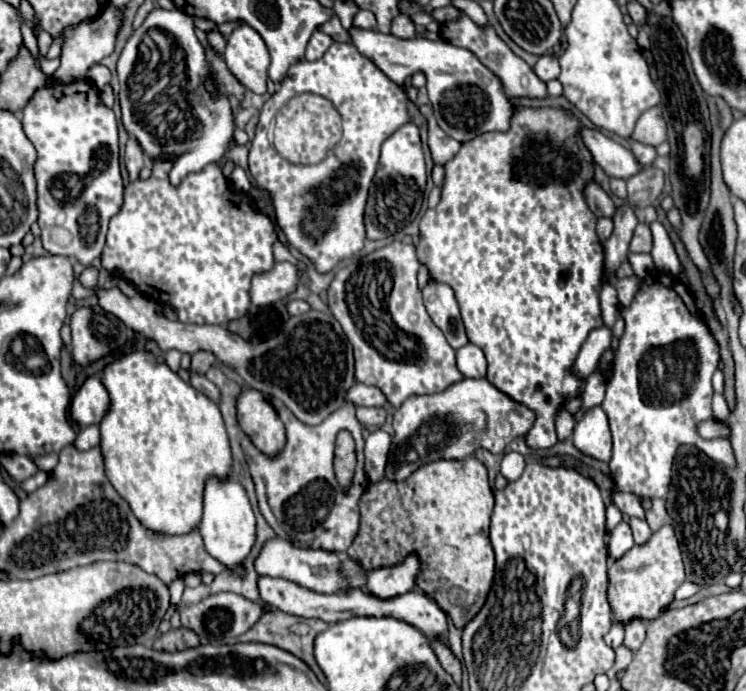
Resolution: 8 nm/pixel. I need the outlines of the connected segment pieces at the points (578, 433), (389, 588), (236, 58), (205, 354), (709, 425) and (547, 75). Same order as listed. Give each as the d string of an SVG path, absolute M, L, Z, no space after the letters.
M600 406L584 410L582 418L576 422L572 442L584 454L608 462L612 456L612 438L608 428L608 418Z
M410 552L400 564L384 566L368 572L366 590L378 598L394 598L406 594L414 588L416 576L420 572L420 556Z
M240 24L228 36L224 62L230 72L252 92L264 94L268 82L270 56L262 36L248 24Z
M198 350L192 354L192 368L190 370L196 370L198 374L206 374L208 368L216 362L216 356L208 350Z
M714 418L702 422L698 426L698 432L702 438L726 438L728 436L728 430L722 424L718 424Z
M552 52L542 54L542 56L540 56L540 60L538 60L538 62L536 62L536 66L534 66L534 72L536 72L536 74L538 74L538 78L540 78L540 80L544 80L544 82L558 78L558 74L560 74L558 58L556 58Z

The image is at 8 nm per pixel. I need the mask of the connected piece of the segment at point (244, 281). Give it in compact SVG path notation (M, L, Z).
M164 160L164 162L154 162L154 166L152 166L152 176L150 176L148 180L136 180L136 182L132 182L132 184L128 184L128 186L126 186L126 190L124 190L124 204L122 204L120 212L110 220L110 228L108 228L108 236L106 236L106 246L104 246L104 252L102 252L102 266L104 266L108 272L118 272L118 274L122 274L122 276L124 276L126 280L130 280L130 282L132 282L132 284L134 284L142 294L150 296L152 300L174 306L174 308L176 308L176 312L178 312L178 320L180 320L180 322L186 322L186 324L228 324L230 320L242 318L242 316L248 312L248 306L250 306L250 302L248 302L248 282L252 280L252 274L258 274L260 270L270 270L270 268L272 268L272 262L274 262L272 244L274 244L276 240L278 240L278 236L276 236L276 232L274 232L274 224L272 224L272 222L270 222L262 212L254 210L254 206L250 204L250 200L248 200L248 204L246 204L246 196L244 196L244 194L238 194L238 192L232 192L232 190L230 190L228 180L222 176L220 166L208 166L208 170L202 170L200 174L190 174L190 176L188 176L180 186L172 186L172 184L168 182L168 160Z

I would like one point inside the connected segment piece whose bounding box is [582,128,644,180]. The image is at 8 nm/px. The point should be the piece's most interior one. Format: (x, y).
(619, 162)

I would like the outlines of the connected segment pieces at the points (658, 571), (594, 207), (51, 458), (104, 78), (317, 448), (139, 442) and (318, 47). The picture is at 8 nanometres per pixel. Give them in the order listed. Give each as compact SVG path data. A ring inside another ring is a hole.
M662 526L660 532L654 532L650 536L648 542L644 544L634 544L622 558L614 560L608 568L608 590L606 590L606 596L608 596L608 604L610 604L610 610L612 610L612 618L618 620L620 624L628 624L630 620L644 620L644 622L654 622L658 616L662 616L670 602L674 600L674 592L676 588L686 580L686 574L684 574L684 562L682 562L682 554L678 550L678 542L676 542L676 536L674 536L674 530L672 526Z
M592 182L592 184L586 186L586 200L588 200L590 210L592 210L598 218L600 218L600 216L612 218L614 212L616 212L616 206L614 206L614 202L610 200L610 196L608 196L596 182Z
M42 454L42 456L32 456L32 460L36 462L36 466L38 466L40 470L50 472L50 470L56 466L58 456L56 456L56 454Z
M96 64L96 66L92 66L92 70L88 70L88 76L86 78L96 88L102 88L102 86L106 86L110 82L110 70L106 66L102 66L102 64Z
M346 402L336 414L330 414L322 424L318 426L304 426L290 410L288 410L288 436L286 446L282 450L282 456L270 458L264 452L260 452L256 446L252 446L250 438L242 438L242 450L246 456L246 462L250 466L252 478L254 472L264 472L266 492L268 492L268 504L278 518L280 526L286 530L288 538L300 546L324 546L326 550L336 550L342 560L348 558L348 548L354 542L358 534L358 500L364 494L368 482L364 472L364 438L362 438L362 424L356 418L356 406L352 402ZM350 430L356 440L358 450L358 464L356 472L352 476L352 484L348 492L342 490L342 486L336 480L334 474L334 440L336 432ZM312 484L312 490L310 490ZM300 492L300 498L292 498Z
M134 350L110 362L102 370L102 384L110 394L110 408L100 422L100 450L108 480L146 528L160 534L186 534L198 528L206 478L212 474L228 478L232 470L228 434L218 404L184 382L166 362L158 362L150 350Z
M316 30L316 32L312 34L308 46L306 46L306 56L304 56L304 58L310 60L310 62L322 58L324 52L330 48L330 44L332 44L332 38L326 36L322 30Z

